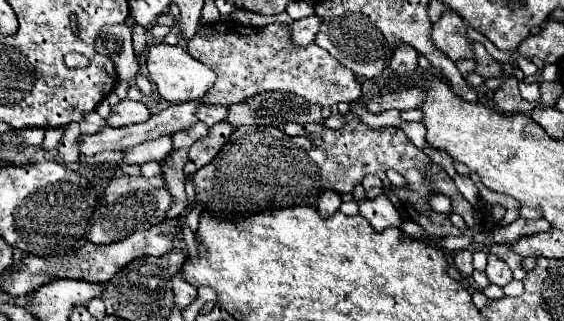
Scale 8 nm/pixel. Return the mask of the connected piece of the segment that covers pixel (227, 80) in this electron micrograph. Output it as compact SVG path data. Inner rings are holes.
M216 21L210 25L202 25L196 35L192 39L188 39L188 53L192 57L196 57L198 61L202 61L204 65L212 67L218 75L212 91L208 91L202 101L206 105L234 105L234 103L242 103L244 99L262 93L262 91L284 91L284 93L294 93L300 95L304 99L308 99L310 103L322 105L322 107L332 107L340 101L358 101L362 97L362 83L360 79L342 63L338 63L336 59L332 59L322 47L310 43L306 47L294 47L292 43L288 43L288 25L282 23L272 23L266 27L244 27L238 25L234 21Z

